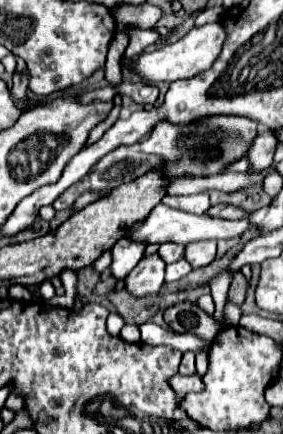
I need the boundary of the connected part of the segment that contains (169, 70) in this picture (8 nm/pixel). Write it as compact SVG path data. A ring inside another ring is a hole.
M209 23L203 27L193 27L185 37L181 37L175 43L163 45L161 49L155 49L153 53L143 53L133 61L123 61L127 67L133 67L141 77L147 81L159 83L159 81L177 81L177 79L189 79L195 77L199 71L205 71L213 65L213 61L219 57L221 47L225 43L225 27L223 23Z

